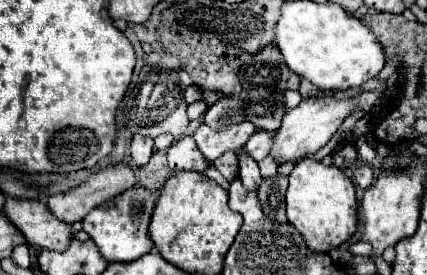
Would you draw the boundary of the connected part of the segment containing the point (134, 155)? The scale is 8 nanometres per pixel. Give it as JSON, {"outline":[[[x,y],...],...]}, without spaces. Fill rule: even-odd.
{"outline":[[[133,137],[131,141],[131,161],[137,167],[143,167],[149,163],[153,153],[153,139],[151,137]]]}

